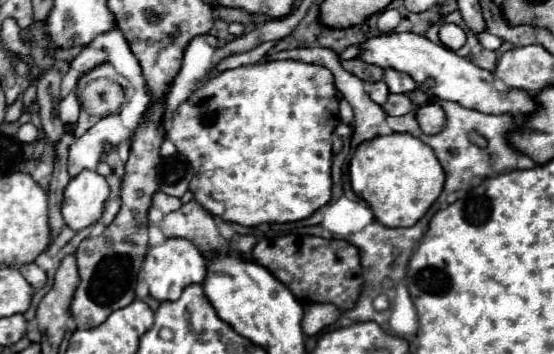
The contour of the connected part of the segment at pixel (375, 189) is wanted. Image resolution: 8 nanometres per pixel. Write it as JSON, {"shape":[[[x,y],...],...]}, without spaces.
{"shape":[[[390,133],[358,145],[350,161],[350,181],[354,193],[372,207],[376,221],[386,227],[410,227],[442,193],[444,171],[426,143],[408,133]]]}

